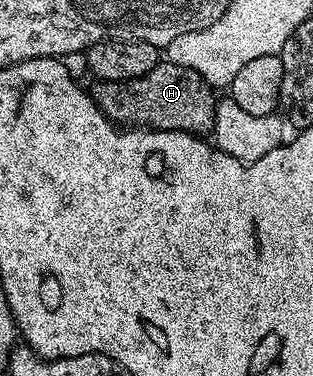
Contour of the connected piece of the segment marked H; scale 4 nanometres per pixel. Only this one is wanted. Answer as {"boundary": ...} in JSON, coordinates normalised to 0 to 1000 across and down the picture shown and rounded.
{"boundary":[[[514,165],[479,186],[479,197],[444,202],[425,213],[326,213],[297,221],[288,253],[307,279],[332,295],[332,311],[374,335],[457,335],[489,351],[543,346],[546,351],[607,351],[617,356],[665,356],[677,348],[684,293],[696,263],[693,247],[677,247],[677,223],[639,205],[636,191],[594,176],[569,176]]]}

